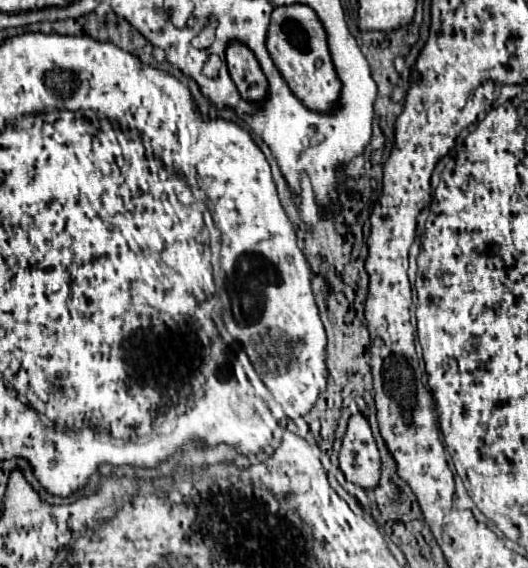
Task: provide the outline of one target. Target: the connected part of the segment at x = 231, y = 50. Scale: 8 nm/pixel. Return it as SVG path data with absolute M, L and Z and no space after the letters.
M230 42L226 48L226 64L242 98L258 102L268 92L266 76L254 52L242 42Z

